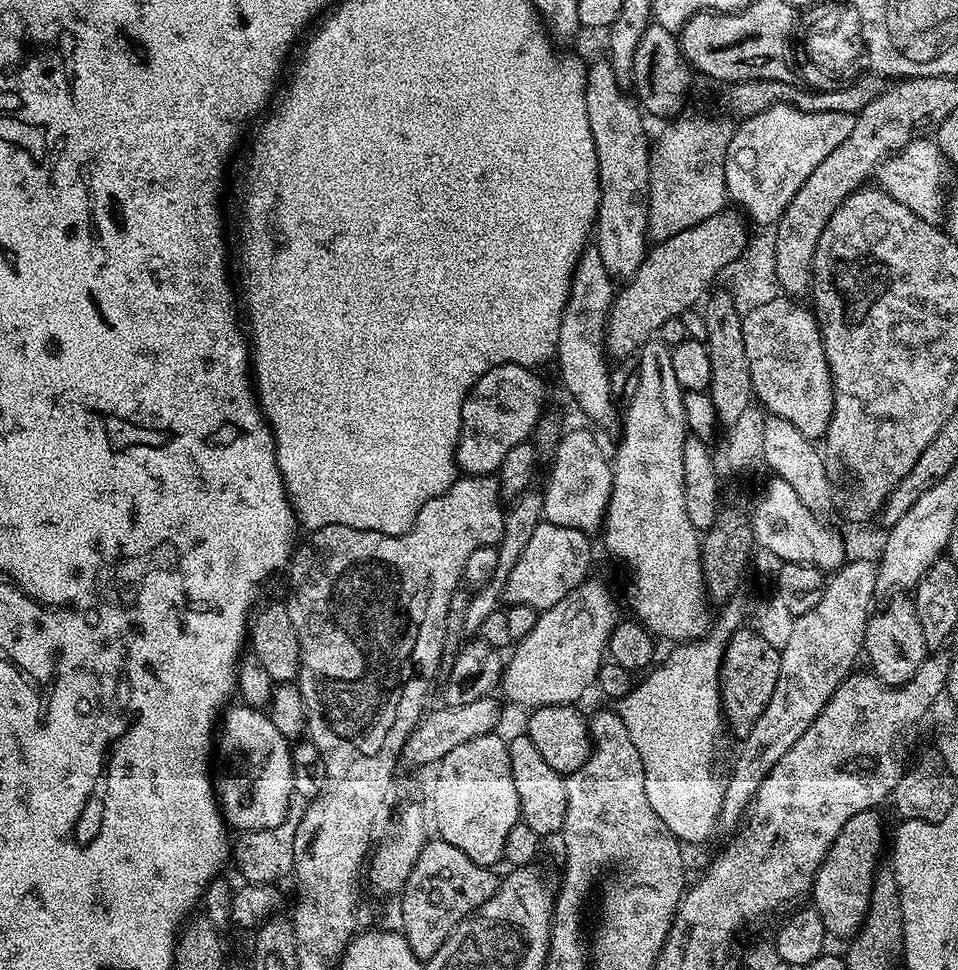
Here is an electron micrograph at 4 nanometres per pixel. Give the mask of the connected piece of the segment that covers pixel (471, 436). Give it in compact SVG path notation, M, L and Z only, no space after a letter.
M516 363L492 367L473 386L460 408L459 444L456 447L456 464L465 475L491 475L501 466L502 458L518 444L525 443L532 434L538 418L546 407L544 384L530 368Z

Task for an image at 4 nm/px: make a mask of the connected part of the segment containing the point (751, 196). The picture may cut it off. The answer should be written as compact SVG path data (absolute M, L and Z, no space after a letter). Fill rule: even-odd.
M789 104L770 106L770 110L747 117L741 123L744 125L740 124L735 129L726 150L727 199L743 209L753 225L775 225L792 195L800 189L802 182L806 182L806 178L810 178L810 174L814 174L818 162L850 138L855 121L853 114L803 112Z

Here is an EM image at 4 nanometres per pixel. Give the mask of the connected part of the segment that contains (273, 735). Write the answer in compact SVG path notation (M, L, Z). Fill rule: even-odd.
M245 704L229 707L220 722L218 738L218 752L222 754L224 771L214 780L214 791L217 803L229 829L243 834L250 831L269 830L276 827L288 817L290 798L293 796L292 780L293 766L290 742L281 734L269 719L267 713L261 709L251 708Z

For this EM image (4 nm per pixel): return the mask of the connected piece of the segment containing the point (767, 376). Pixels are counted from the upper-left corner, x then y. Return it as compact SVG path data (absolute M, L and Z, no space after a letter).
M777 294L772 301L766 302L765 305L758 306L743 315L742 322L742 342L746 342L746 358L750 362L750 378L752 379L752 390L757 401L764 403L764 412L782 418L786 422L791 422L793 426L798 426L798 430L802 430L802 434L807 440L813 442L819 441L826 434L828 423L832 417L834 408L834 390L832 389L832 375L830 374L830 366L826 362L826 350L824 343L820 337L820 324L816 321L813 309L811 307L803 308L803 303L797 302L795 299L789 298L783 294Z

